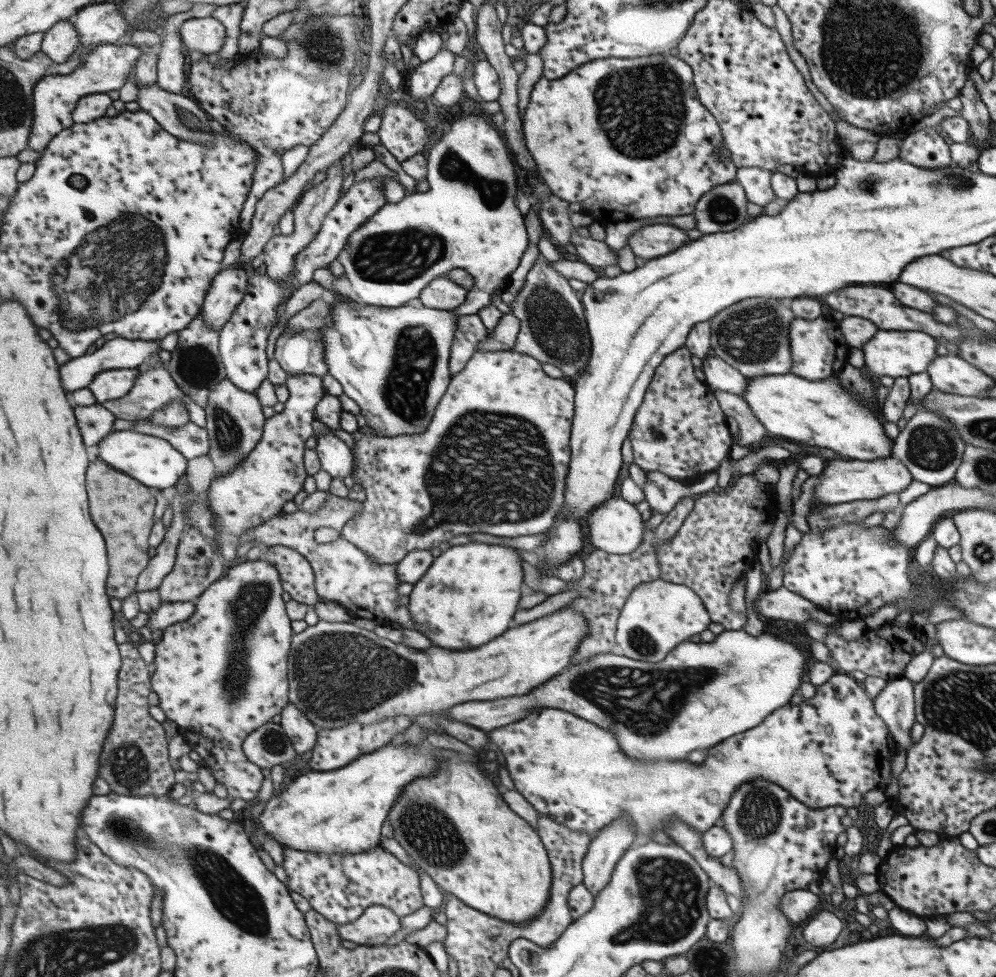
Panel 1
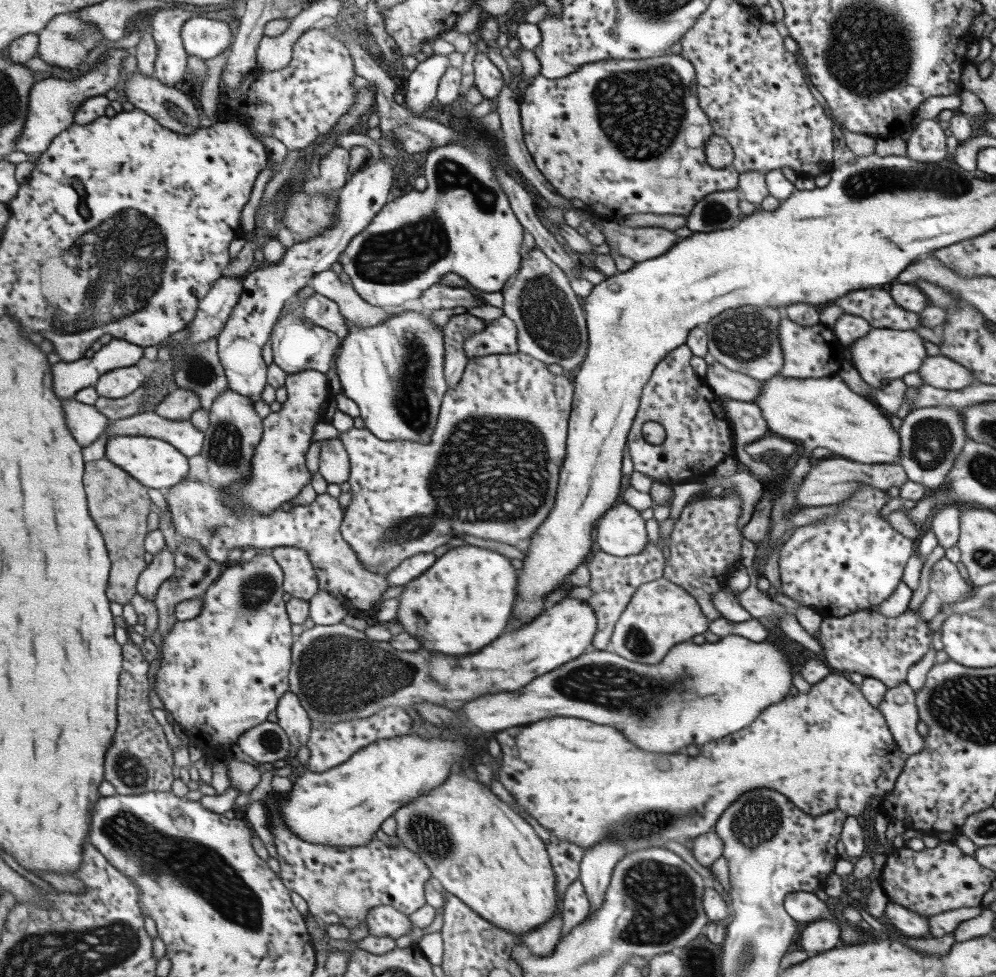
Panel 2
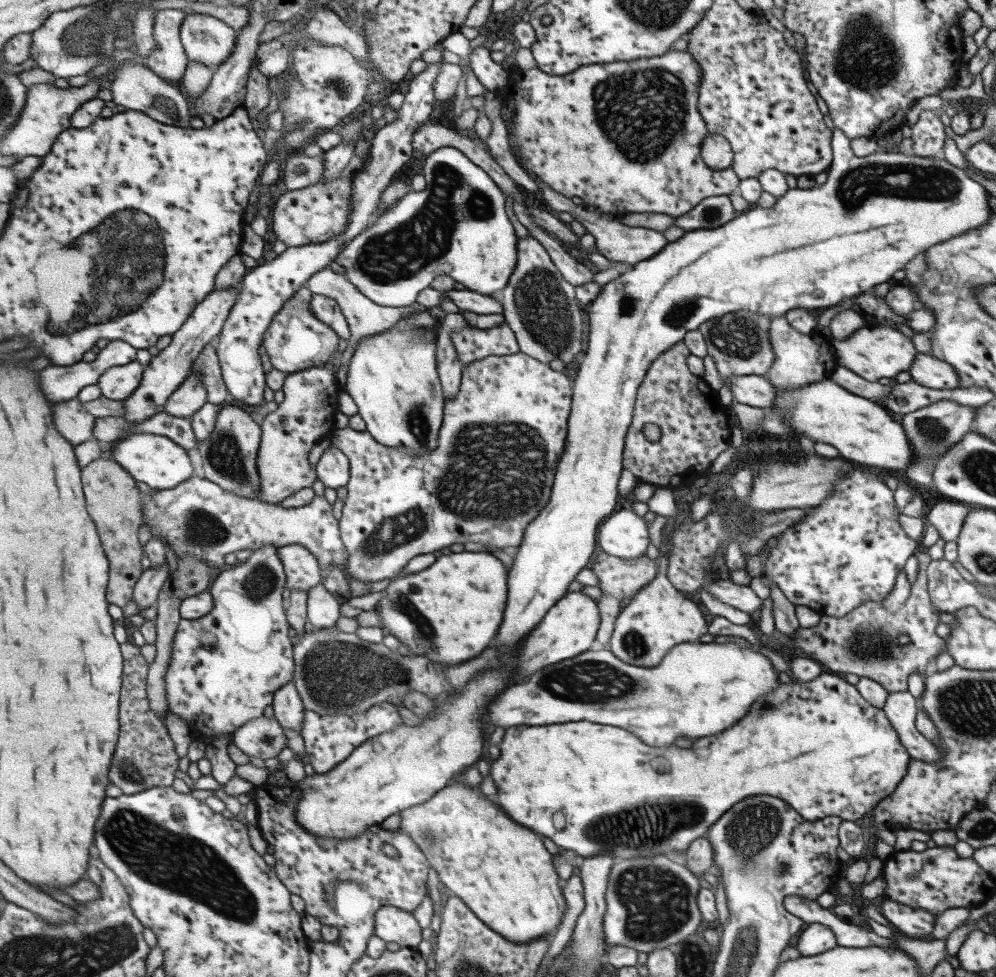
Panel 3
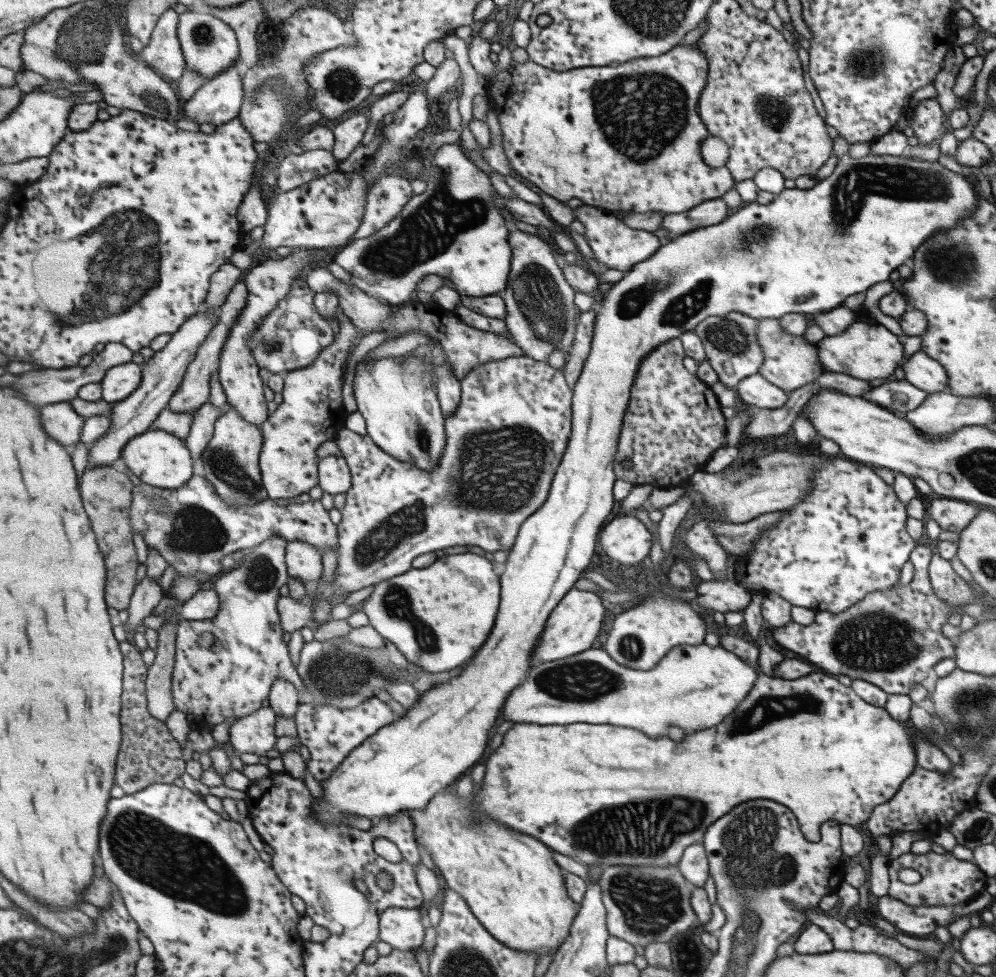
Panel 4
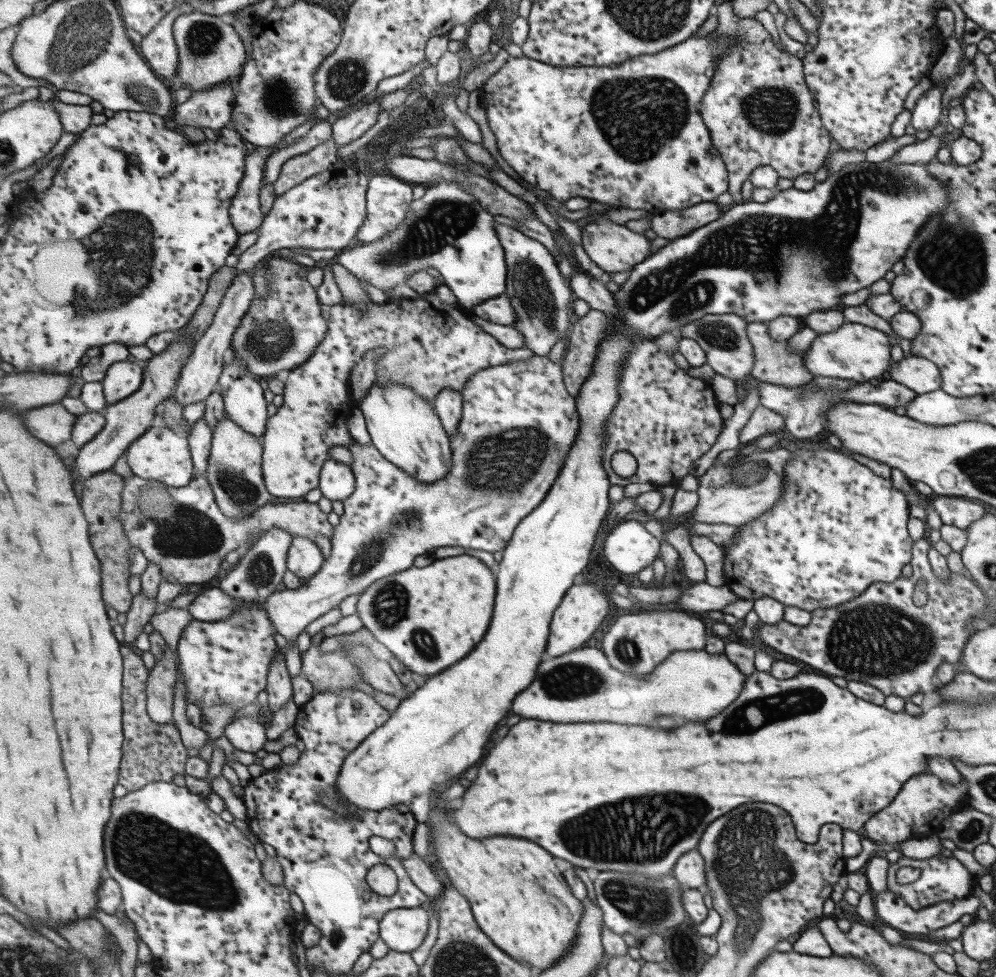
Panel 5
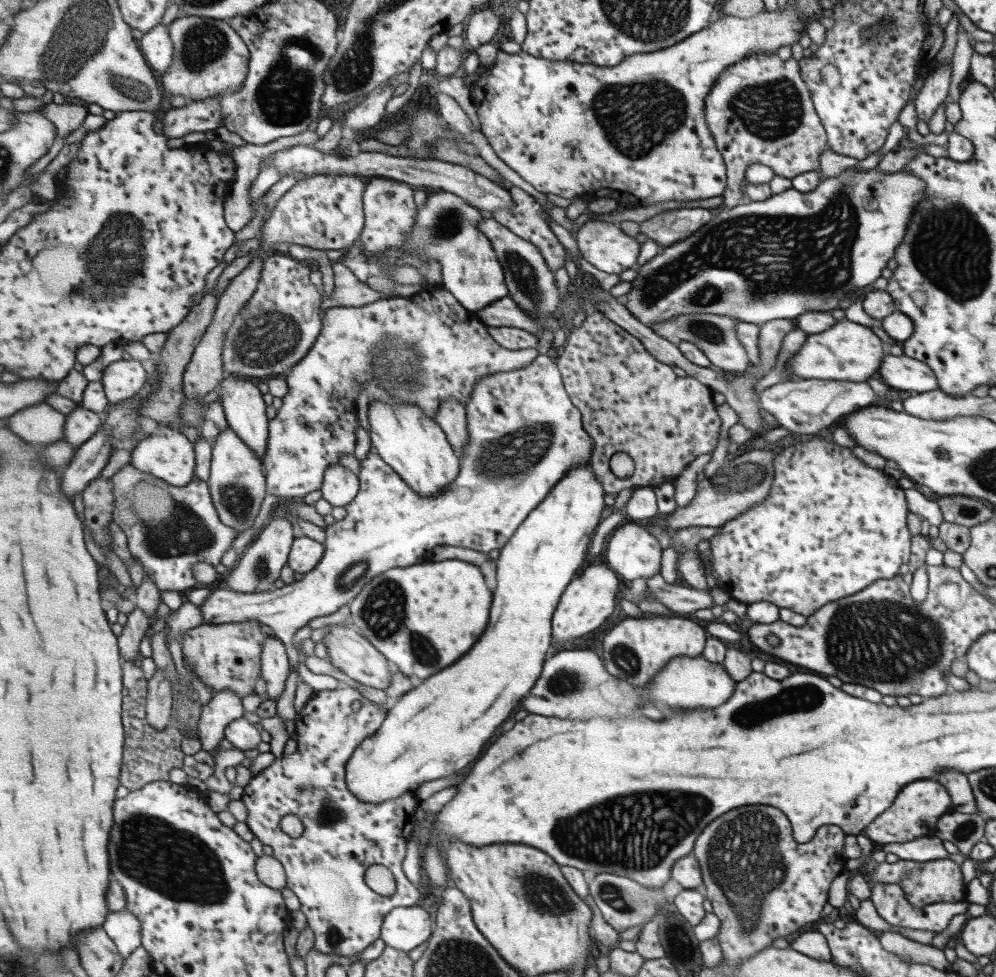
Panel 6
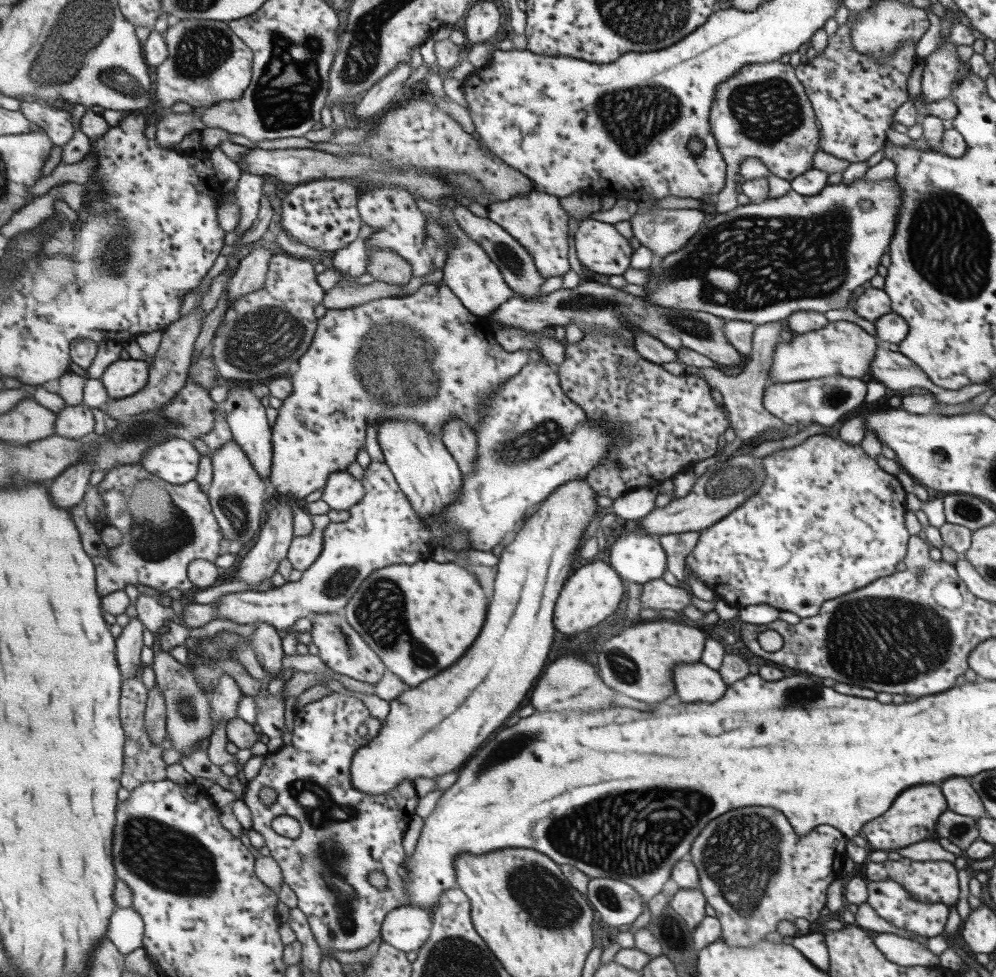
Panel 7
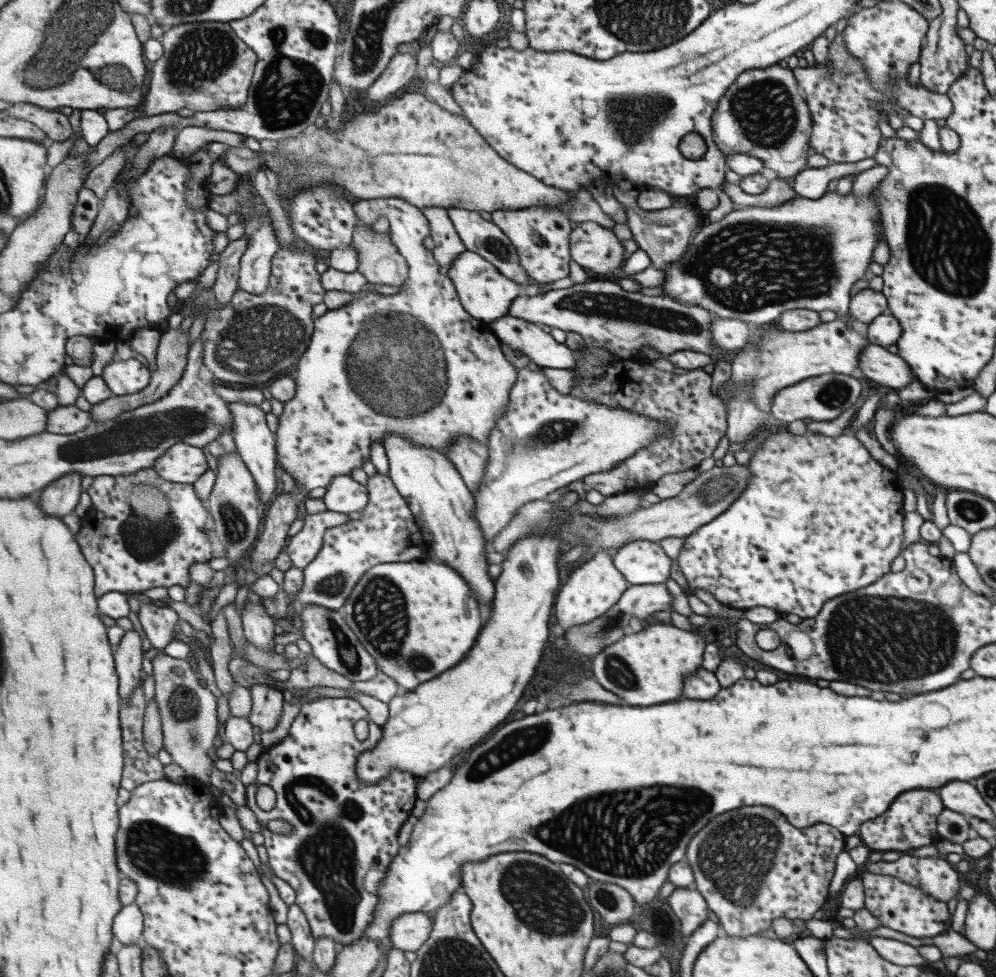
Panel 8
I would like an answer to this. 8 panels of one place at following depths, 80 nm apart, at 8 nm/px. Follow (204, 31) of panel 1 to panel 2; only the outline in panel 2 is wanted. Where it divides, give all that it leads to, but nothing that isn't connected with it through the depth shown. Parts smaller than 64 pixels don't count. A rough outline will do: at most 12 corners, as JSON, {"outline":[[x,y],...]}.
{"outline":[[188,16],[189,56],[213,60],[232,46],[225,21]]}

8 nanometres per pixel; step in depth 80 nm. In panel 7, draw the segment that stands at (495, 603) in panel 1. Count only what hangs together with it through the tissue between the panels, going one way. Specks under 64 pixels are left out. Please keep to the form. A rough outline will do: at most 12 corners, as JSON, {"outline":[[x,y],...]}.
{"outline":[[464,563],[375,571],[343,615],[411,688],[488,620]]}

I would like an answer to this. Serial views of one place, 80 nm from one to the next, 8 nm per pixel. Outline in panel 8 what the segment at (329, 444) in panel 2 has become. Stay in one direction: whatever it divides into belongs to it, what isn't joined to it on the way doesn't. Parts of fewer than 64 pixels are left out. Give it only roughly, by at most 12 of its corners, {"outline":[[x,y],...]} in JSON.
{"outline":[[337,476],[323,497],[328,512],[367,510],[369,490]]}

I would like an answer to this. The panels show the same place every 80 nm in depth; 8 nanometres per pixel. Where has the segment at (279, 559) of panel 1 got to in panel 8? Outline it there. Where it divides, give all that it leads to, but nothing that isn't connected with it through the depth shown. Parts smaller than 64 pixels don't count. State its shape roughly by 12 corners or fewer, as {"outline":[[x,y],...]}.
{"outline":[[334,511],[307,514],[288,542],[294,566],[306,569],[329,528],[349,522]]}

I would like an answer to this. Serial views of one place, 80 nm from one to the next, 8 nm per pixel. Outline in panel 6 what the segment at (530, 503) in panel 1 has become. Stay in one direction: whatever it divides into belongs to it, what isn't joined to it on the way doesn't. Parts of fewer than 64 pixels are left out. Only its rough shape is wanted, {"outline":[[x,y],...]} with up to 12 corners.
{"outline":[[552,353],[483,378],[461,474],[423,498],[372,449],[324,558],[208,624],[299,628],[437,546],[501,551],[595,450]]}

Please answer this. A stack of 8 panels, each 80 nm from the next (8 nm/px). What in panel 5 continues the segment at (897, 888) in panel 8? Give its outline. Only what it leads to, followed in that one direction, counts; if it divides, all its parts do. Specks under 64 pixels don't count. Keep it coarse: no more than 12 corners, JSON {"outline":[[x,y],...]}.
{"outline":[[890,890],[873,894],[876,916],[904,935],[927,934],[973,915],[980,900],[912,909]]}

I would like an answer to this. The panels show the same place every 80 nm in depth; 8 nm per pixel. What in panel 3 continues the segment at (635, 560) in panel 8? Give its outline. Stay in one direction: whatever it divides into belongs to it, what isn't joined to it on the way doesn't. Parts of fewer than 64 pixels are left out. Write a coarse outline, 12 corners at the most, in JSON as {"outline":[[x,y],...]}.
{"outline":[[626,505],[601,523],[601,552],[641,556],[648,523]]}

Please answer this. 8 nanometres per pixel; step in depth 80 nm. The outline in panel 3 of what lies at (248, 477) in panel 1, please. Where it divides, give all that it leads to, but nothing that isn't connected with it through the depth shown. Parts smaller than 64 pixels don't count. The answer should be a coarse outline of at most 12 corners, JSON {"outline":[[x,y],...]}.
{"outline":[[334,358],[291,373],[261,417],[257,499],[318,480],[309,452],[335,428]]}

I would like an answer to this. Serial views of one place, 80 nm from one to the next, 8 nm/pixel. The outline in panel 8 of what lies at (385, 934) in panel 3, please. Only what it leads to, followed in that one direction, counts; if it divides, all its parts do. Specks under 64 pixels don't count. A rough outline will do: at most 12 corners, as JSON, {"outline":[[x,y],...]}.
{"outline":[[424,912],[392,924],[393,945],[417,953],[428,943],[433,919]]}

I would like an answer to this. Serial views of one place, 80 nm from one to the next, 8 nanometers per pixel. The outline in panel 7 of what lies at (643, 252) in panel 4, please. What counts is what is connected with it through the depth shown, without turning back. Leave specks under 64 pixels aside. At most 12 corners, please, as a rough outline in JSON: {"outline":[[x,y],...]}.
{"outline":[[579,221],[577,261],[622,275],[632,249],[612,224]]}

